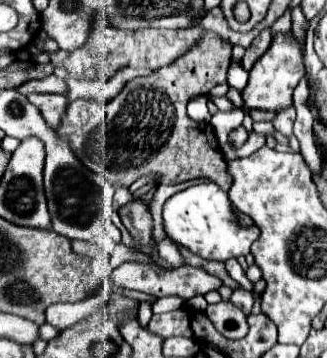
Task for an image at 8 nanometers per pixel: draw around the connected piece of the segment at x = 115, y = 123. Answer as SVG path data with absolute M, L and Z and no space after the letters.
M204 30L202 38L186 54L154 70L150 76L126 82L108 104L102 106L88 98L70 102L58 134L72 142L84 166L102 174L114 186L128 188L138 178L154 174L156 182L146 184L140 194L146 194L152 186L180 184L194 178L208 178L222 190L228 190L232 178L228 178L222 150L210 126L202 126L186 114L190 98L208 94L216 84L226 84L228 62L232 62L232 44Z

